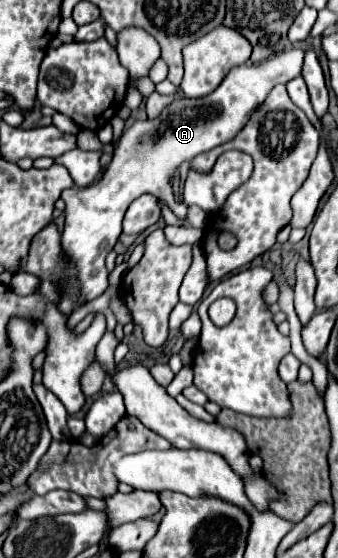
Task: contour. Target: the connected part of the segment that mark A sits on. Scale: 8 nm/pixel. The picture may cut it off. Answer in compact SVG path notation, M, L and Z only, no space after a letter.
M289 49L251 67L233 67L213 93L199 99L175 99L161 111L157 119L137 119L129 129L125 129L99 183L83 189L71 187L63 191L61 199L67 207L61 249L77 273L77 295L81 295L77 301L81 301L81 305L107 291L109 271L105 267L105 259L123 231L121 221L127 207L145 193L173 205L175 197L171 183L179 165L191 161L199 153L231 141L247 125L251 113L265 101L269 91L277 83L287 83L297 77L301 73L301 65L303 51Z

